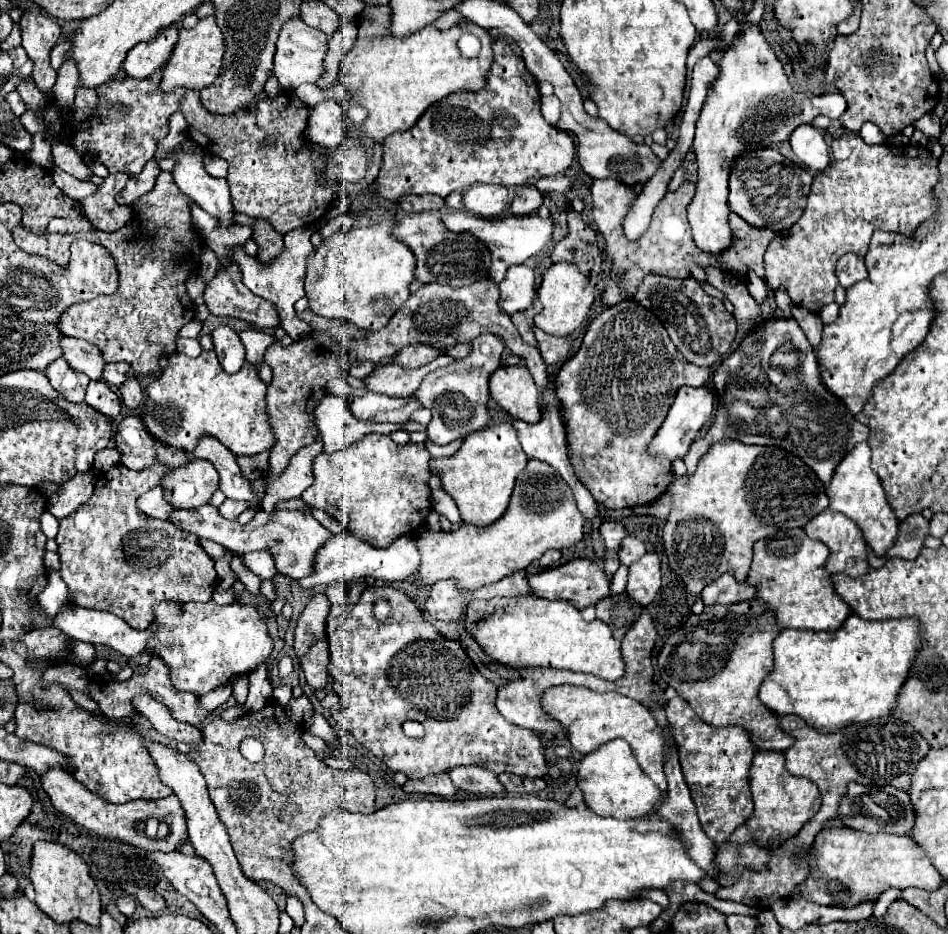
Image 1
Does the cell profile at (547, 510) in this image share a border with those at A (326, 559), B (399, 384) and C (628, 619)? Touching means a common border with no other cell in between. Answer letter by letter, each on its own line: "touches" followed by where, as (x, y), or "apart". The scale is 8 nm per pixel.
A: touches (420, 554)
B: apart
C: apart

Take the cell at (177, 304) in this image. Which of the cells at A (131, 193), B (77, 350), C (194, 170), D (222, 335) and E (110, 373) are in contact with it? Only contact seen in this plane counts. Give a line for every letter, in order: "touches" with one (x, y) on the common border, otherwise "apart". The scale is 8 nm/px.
A: touches (149, 190)
B: touches (90, 342)
C: touches (180, 188)
D: apart
E: touches (126, 362)

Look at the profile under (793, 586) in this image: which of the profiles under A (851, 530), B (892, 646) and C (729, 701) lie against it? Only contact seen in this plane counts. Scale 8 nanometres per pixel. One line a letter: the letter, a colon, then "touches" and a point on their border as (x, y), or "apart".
A: touches (824, 544)
B: touches (818, 631)
C: touches (771, 609)

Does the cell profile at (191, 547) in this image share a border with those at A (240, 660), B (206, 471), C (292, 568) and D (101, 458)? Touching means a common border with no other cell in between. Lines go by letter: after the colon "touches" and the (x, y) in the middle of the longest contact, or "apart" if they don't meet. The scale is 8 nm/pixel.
A: touches (176, 601)
B: touches (165, 476)
C: touches (186, 531)
D: touches (109, 467)

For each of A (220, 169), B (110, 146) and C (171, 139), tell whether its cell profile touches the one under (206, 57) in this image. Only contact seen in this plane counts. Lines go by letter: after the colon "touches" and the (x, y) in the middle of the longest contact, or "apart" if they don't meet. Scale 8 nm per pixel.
A: apart
B: touches (169, 90)
C: apart

